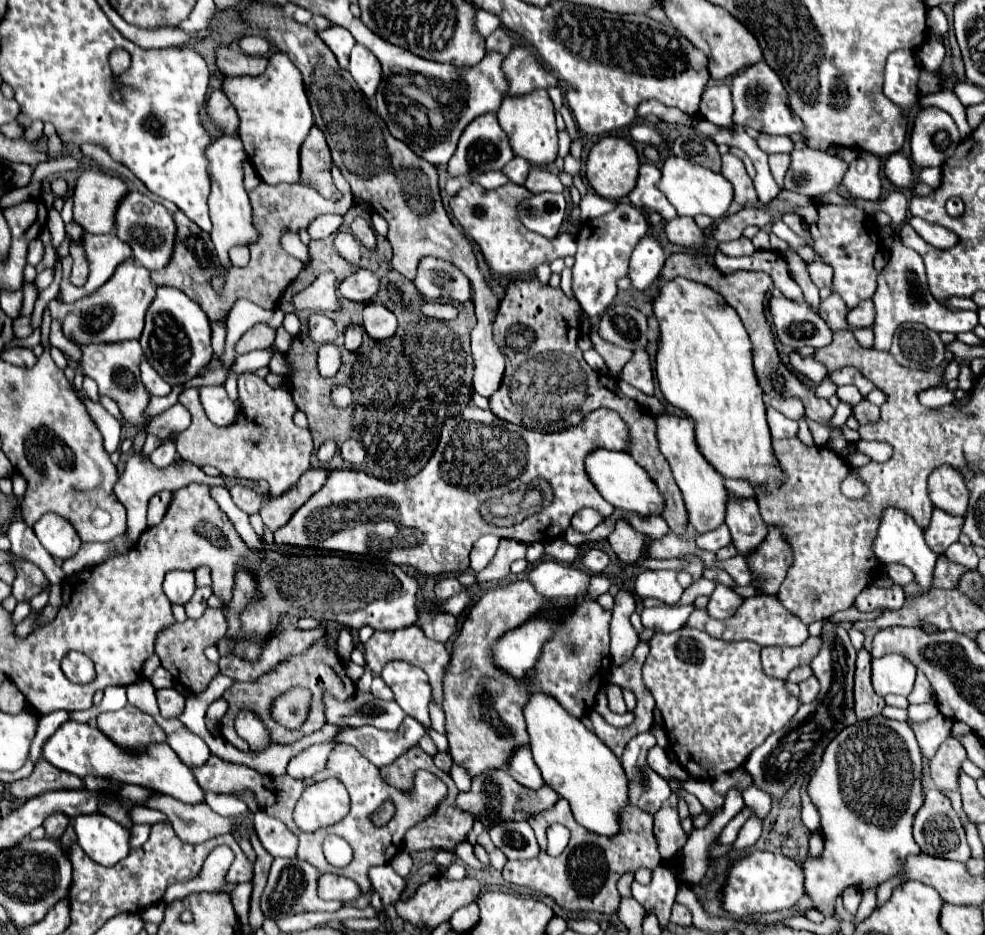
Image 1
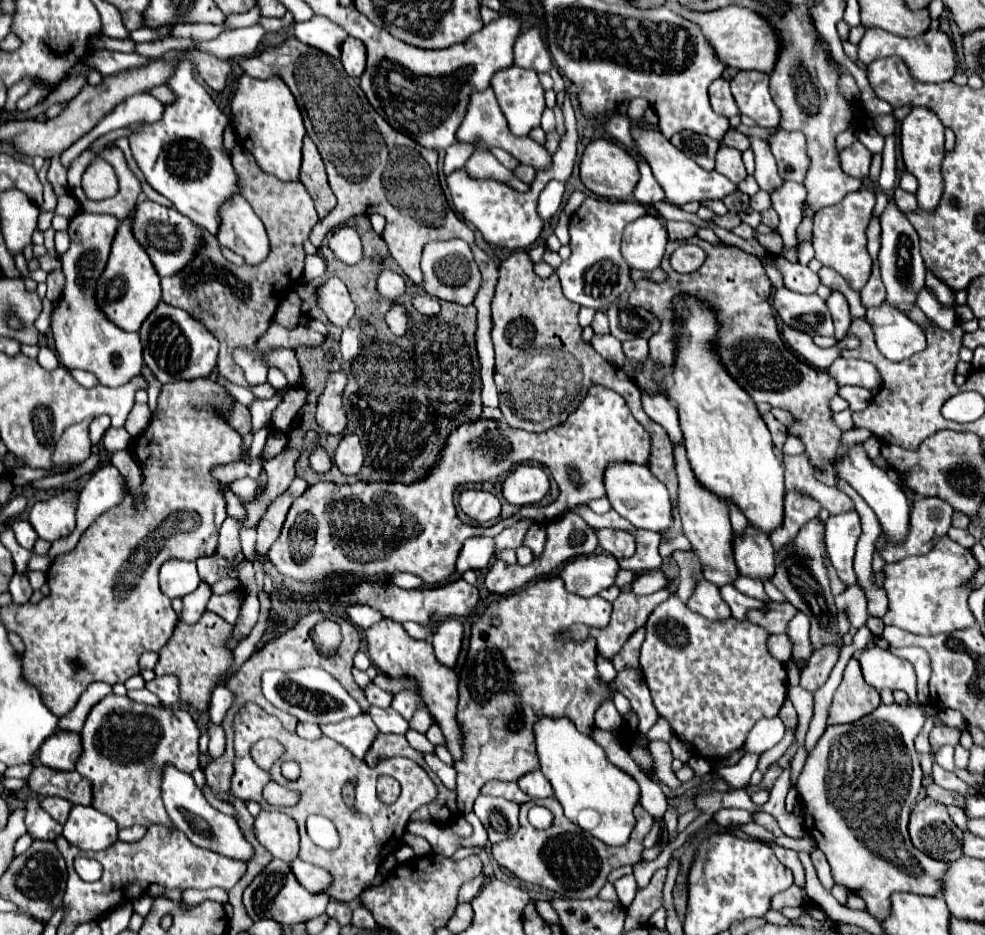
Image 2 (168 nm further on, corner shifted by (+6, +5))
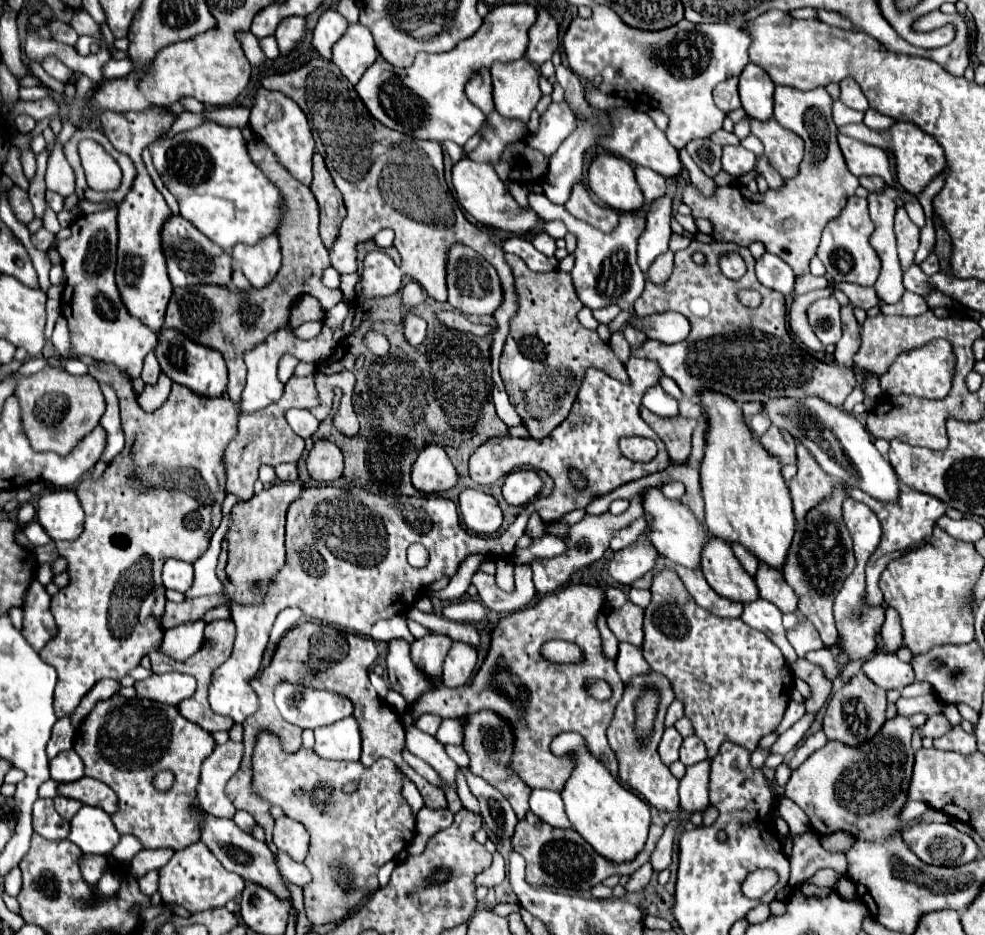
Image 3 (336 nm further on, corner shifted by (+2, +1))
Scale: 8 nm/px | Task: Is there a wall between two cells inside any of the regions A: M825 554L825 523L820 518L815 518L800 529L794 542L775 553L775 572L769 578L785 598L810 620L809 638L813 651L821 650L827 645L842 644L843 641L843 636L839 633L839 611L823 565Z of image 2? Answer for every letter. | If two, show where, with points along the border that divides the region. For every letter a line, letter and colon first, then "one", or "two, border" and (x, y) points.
A: one

